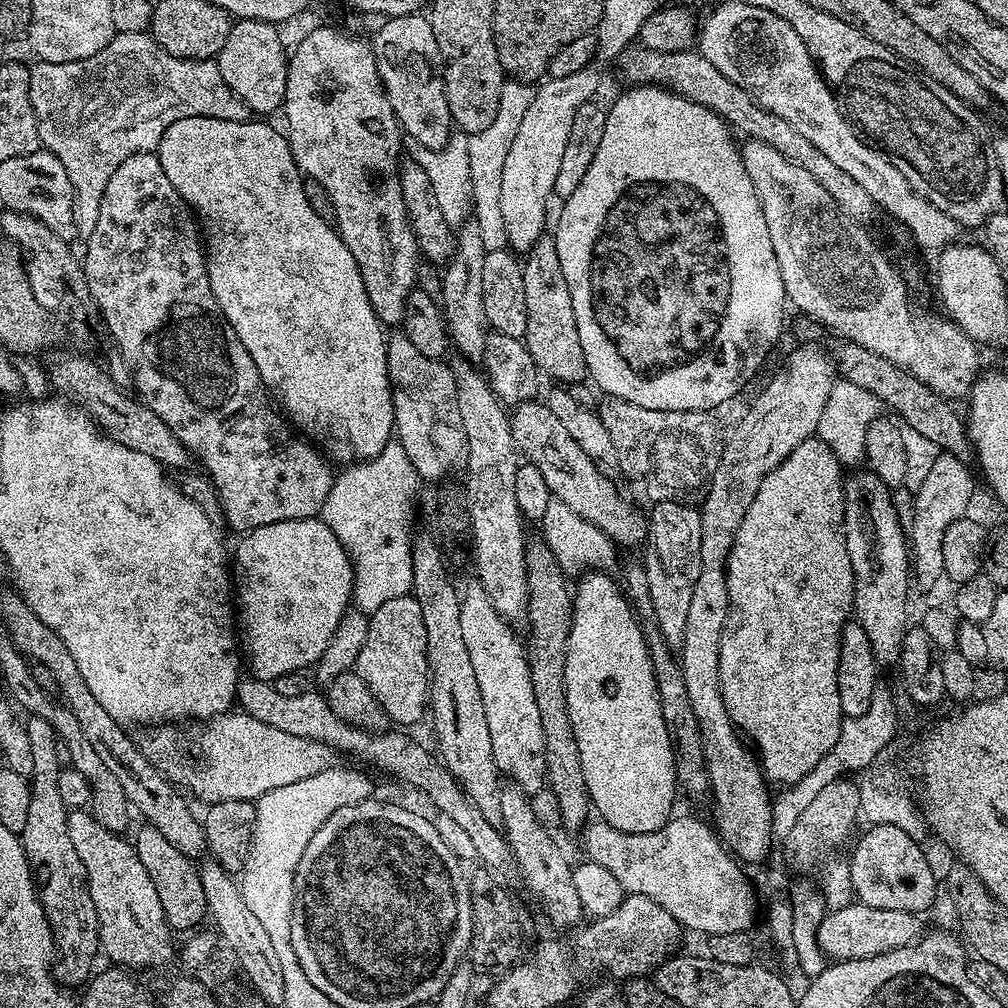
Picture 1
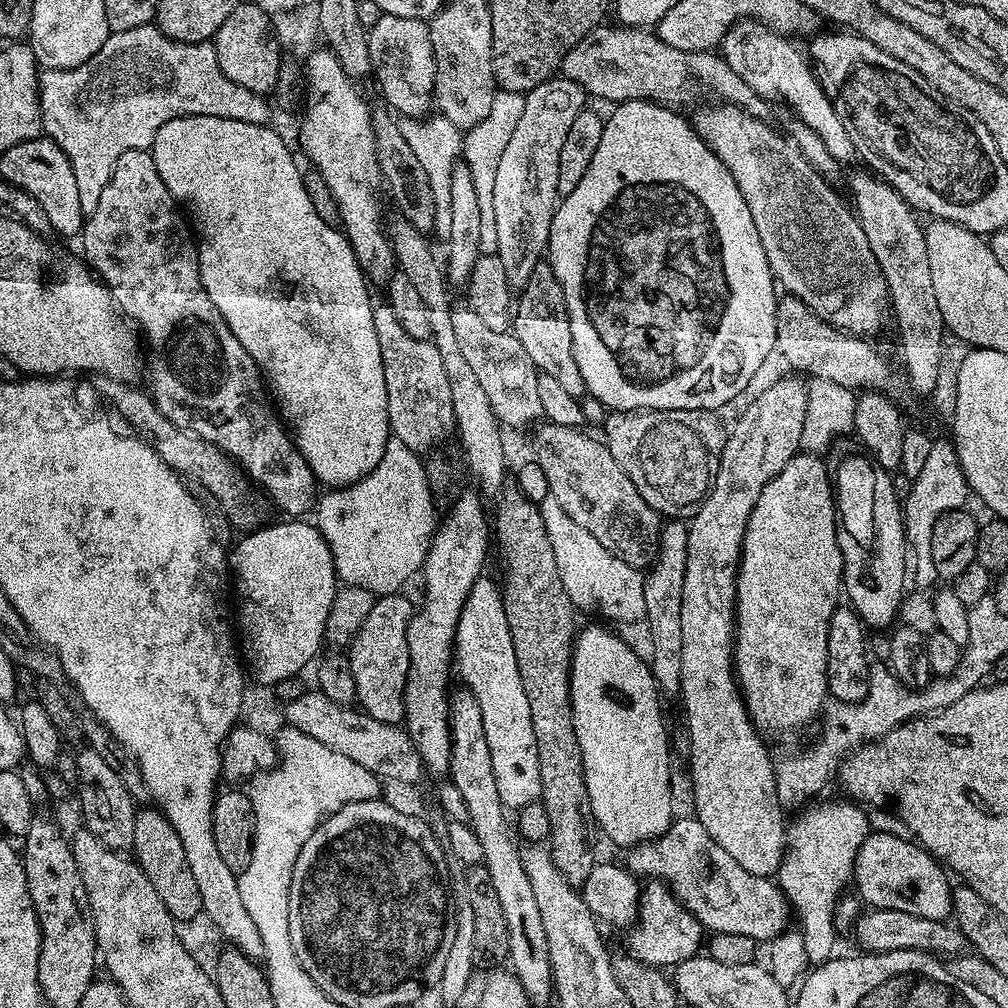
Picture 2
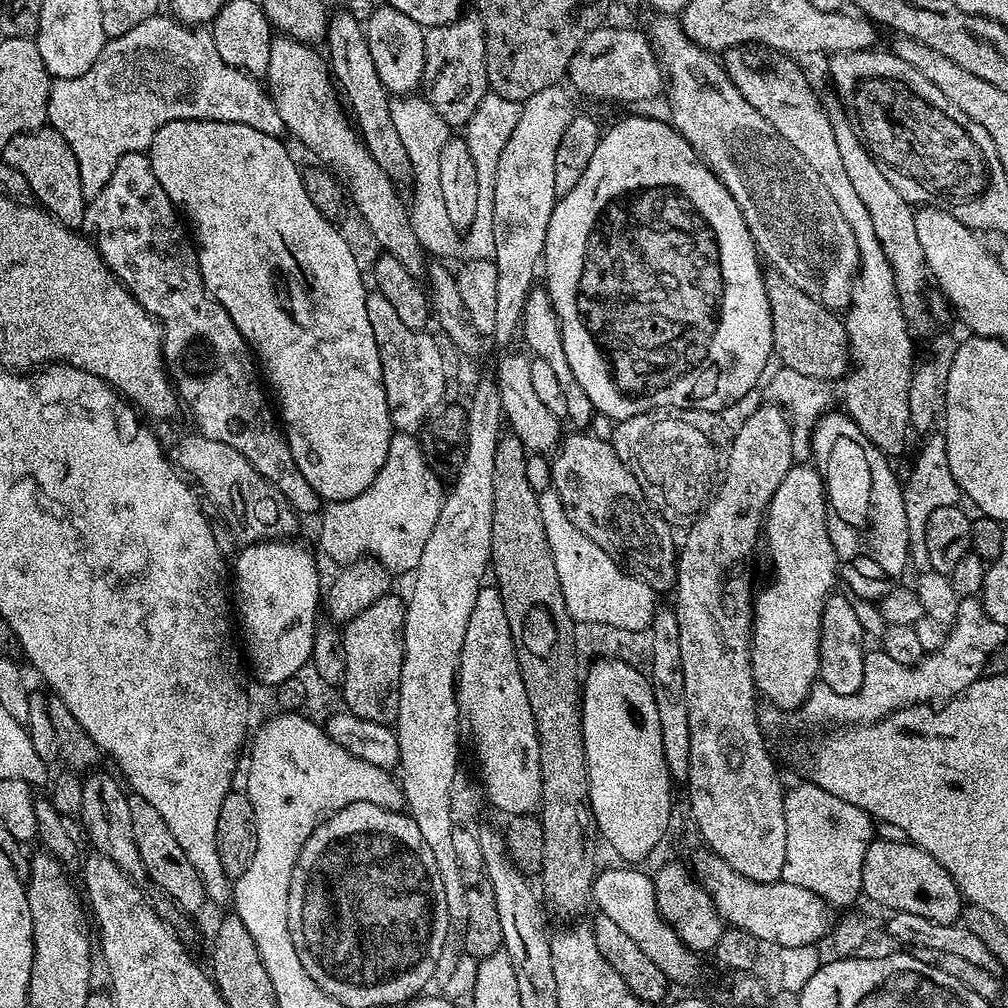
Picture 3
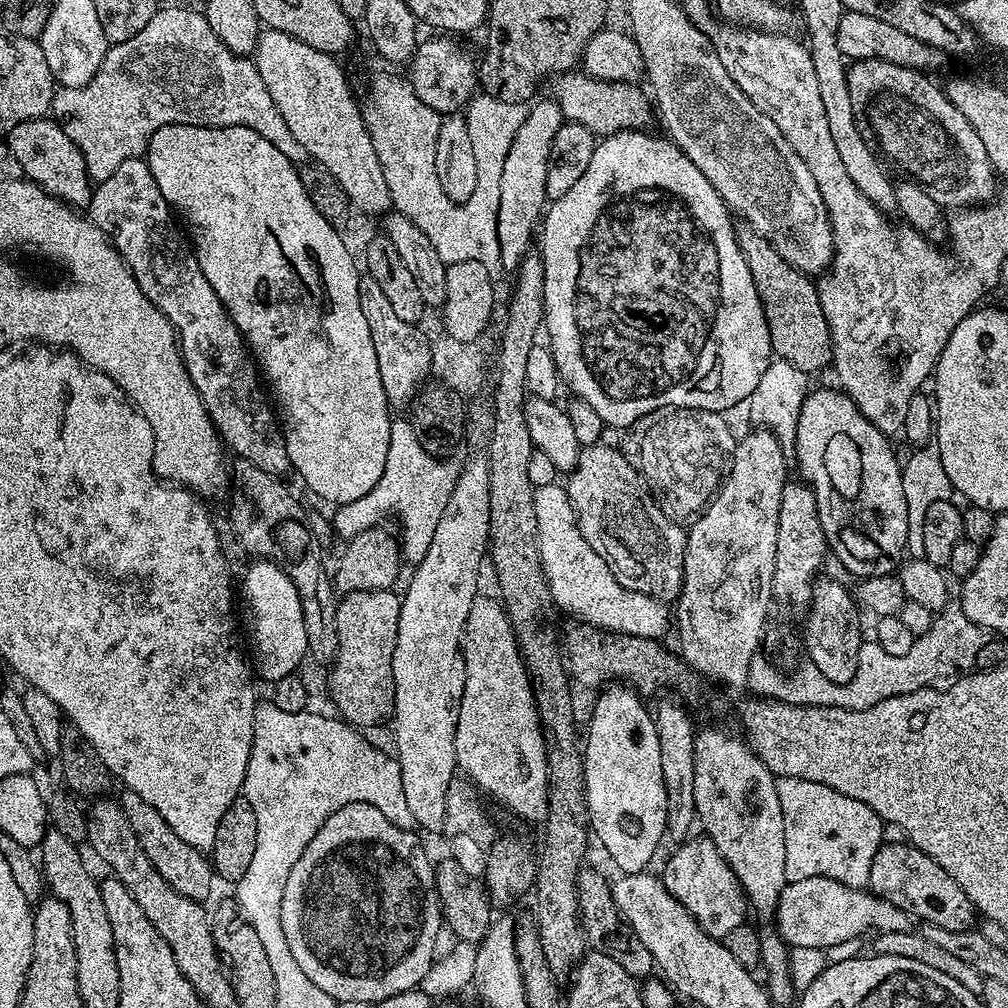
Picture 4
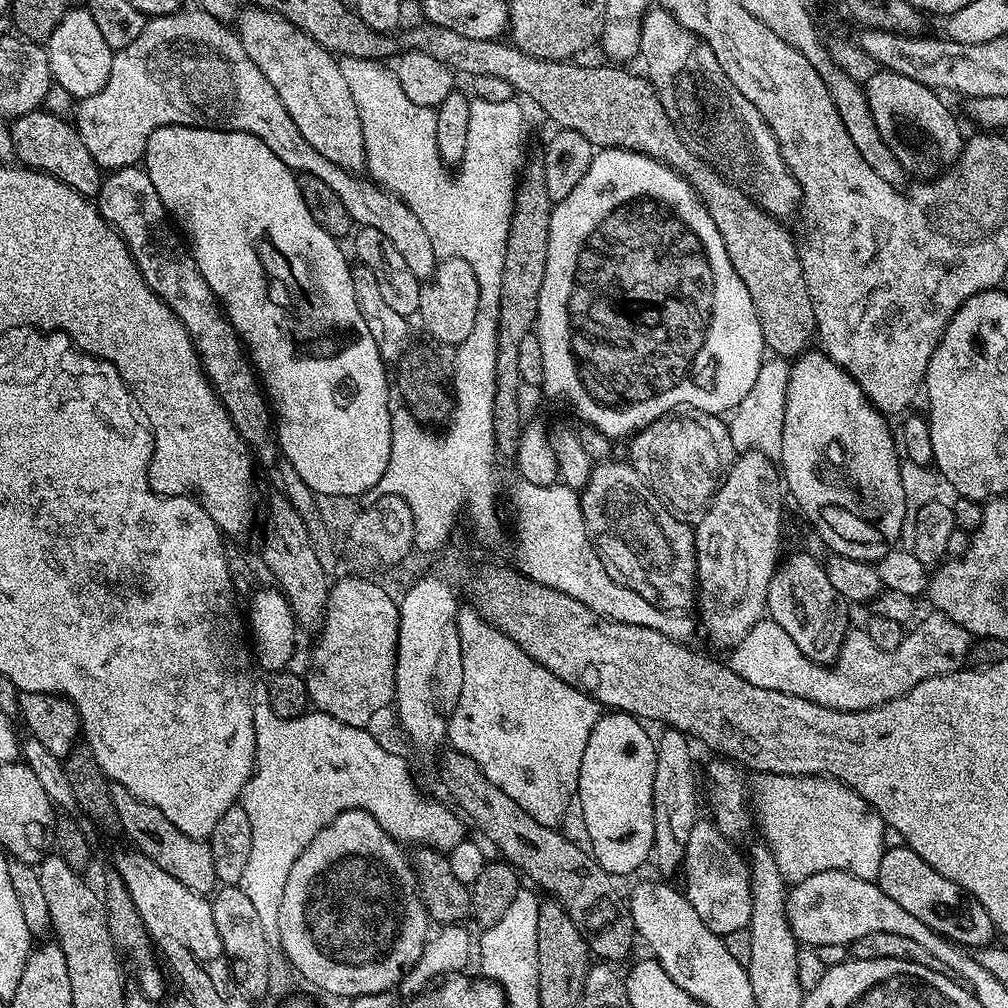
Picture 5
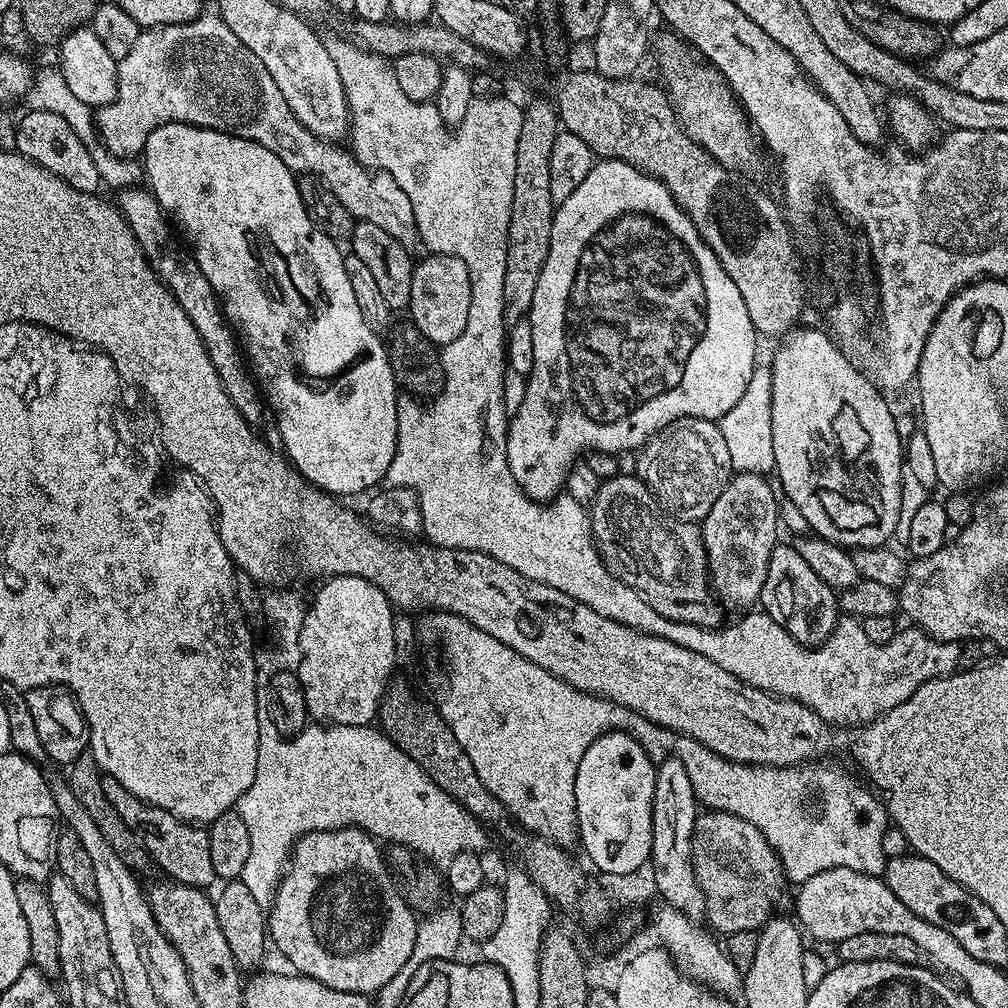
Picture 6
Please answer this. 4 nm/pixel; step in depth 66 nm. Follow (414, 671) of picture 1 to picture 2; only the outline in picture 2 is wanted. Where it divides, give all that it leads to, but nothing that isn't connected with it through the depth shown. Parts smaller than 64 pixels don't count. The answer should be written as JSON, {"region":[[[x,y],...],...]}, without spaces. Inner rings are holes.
{"region":[[[404,594],[379,597],[346,652],[354,674],[356,704],[378,722],[399,726],[404,723],[404,691],[410,670],[408,623],[413,615],[414,604],[412,608]]]}

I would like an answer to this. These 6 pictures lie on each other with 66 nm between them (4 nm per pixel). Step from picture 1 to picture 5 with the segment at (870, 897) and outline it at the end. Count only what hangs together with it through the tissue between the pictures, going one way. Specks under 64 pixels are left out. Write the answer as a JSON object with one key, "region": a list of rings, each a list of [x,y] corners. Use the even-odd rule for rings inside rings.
{"region":[[[913,848],[885,850],[879,863],[878,876],[874,881],[898,906],[902,906],[914,918],[926,922],[930,930],[952,941],[957,946],[975,950],[986,948],[997,939],[996,923],[973,896],[959,888],[950,878],[942,878],[930,862],[926,862]]]}

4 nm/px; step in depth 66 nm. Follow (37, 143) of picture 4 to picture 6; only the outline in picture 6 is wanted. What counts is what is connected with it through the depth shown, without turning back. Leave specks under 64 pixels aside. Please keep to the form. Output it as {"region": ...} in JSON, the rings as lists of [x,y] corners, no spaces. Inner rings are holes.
{"region":[[[28,110],[25,113],[24,117],[16,120],[16,151],[50,170],[50,174],[62,178],[62,182],[74,186],[74,190],[99,193],[102,185],[98,166],[94,166],[92,149],[78,138],[78,134],[74,134],[74,126],[70,126],[66,118],[50,114],[50,110]]]}

